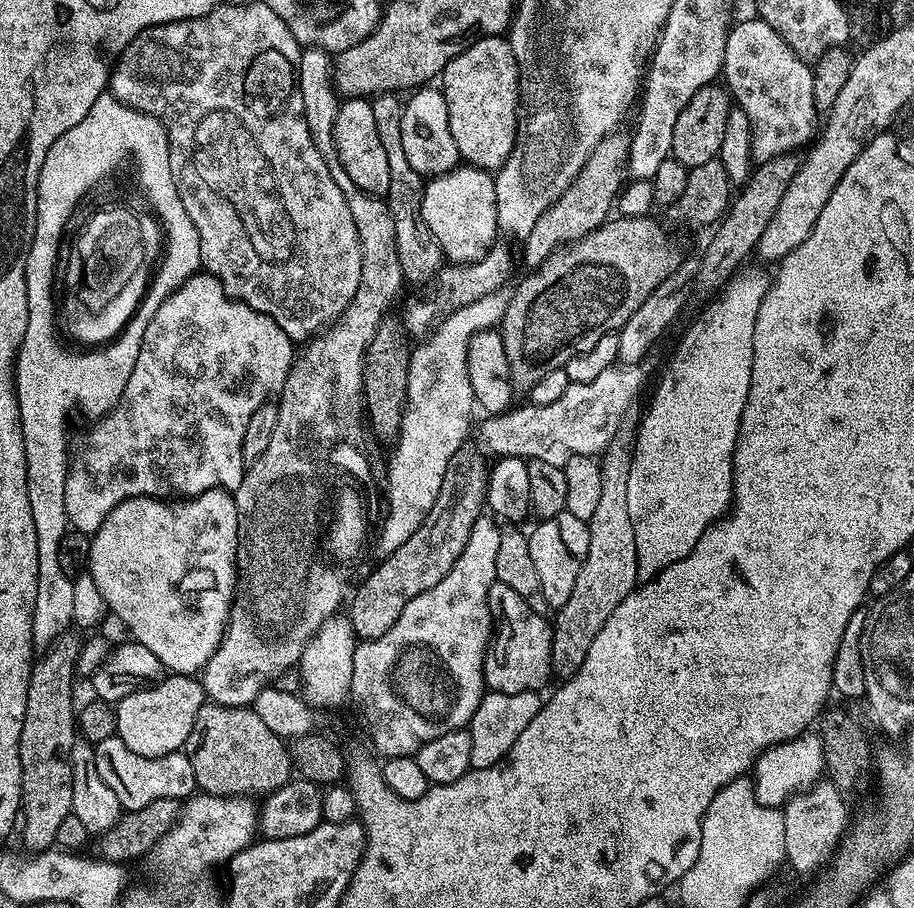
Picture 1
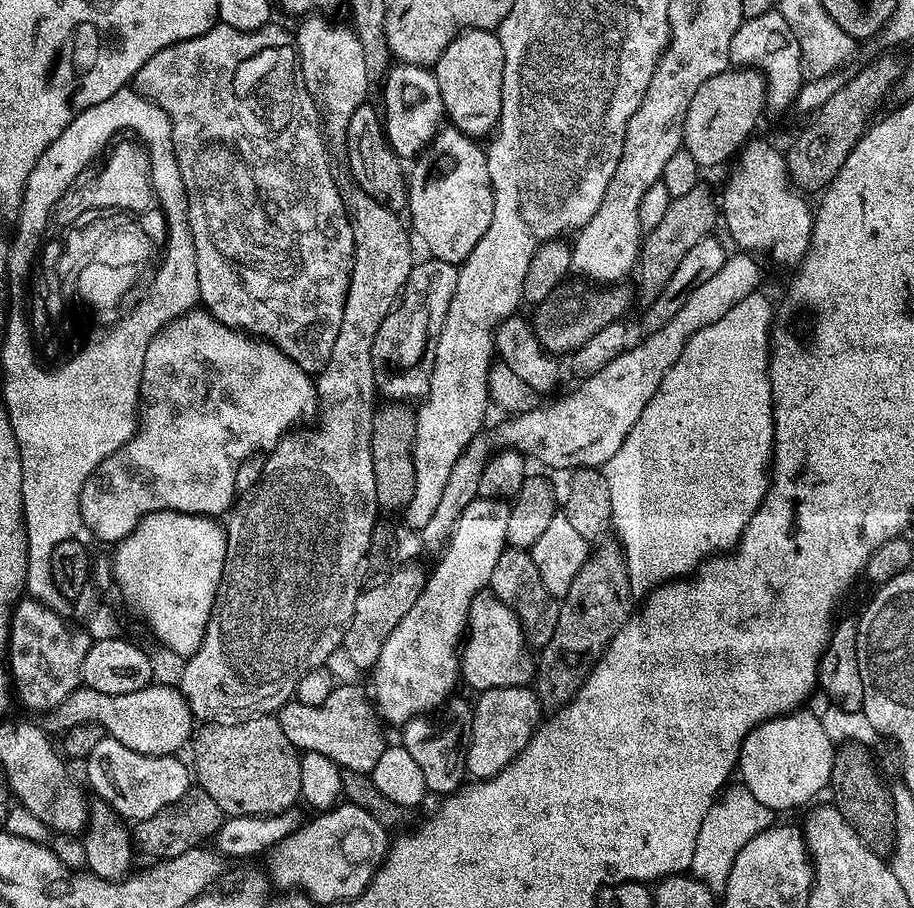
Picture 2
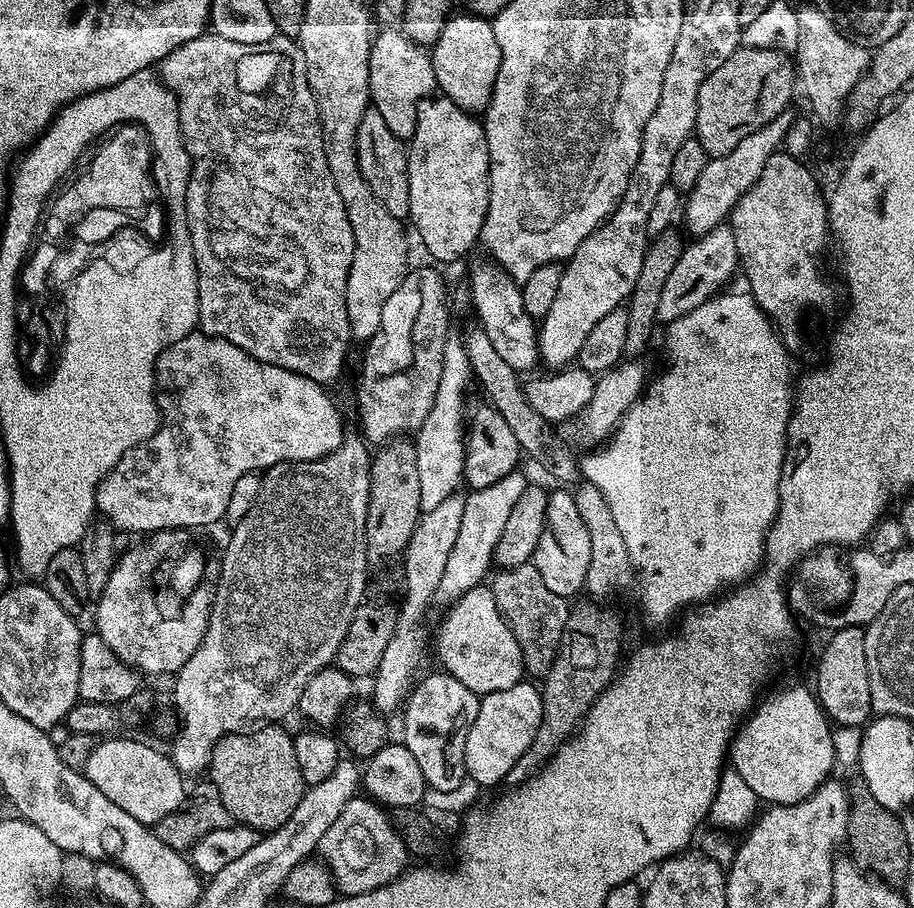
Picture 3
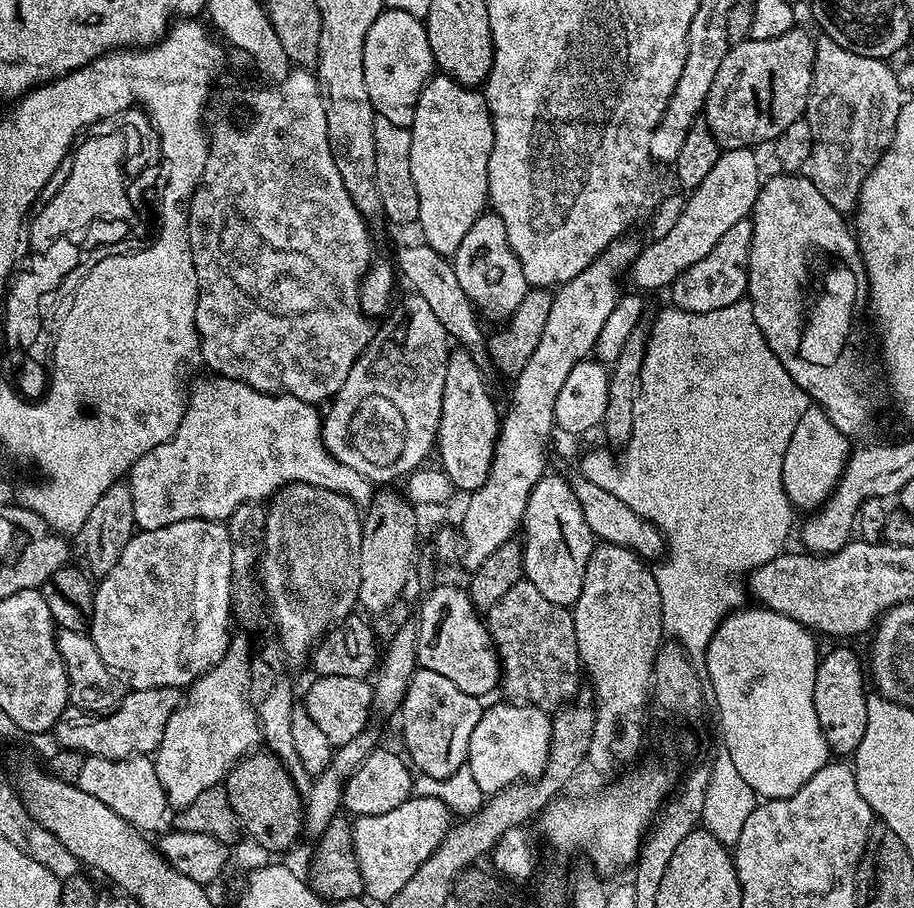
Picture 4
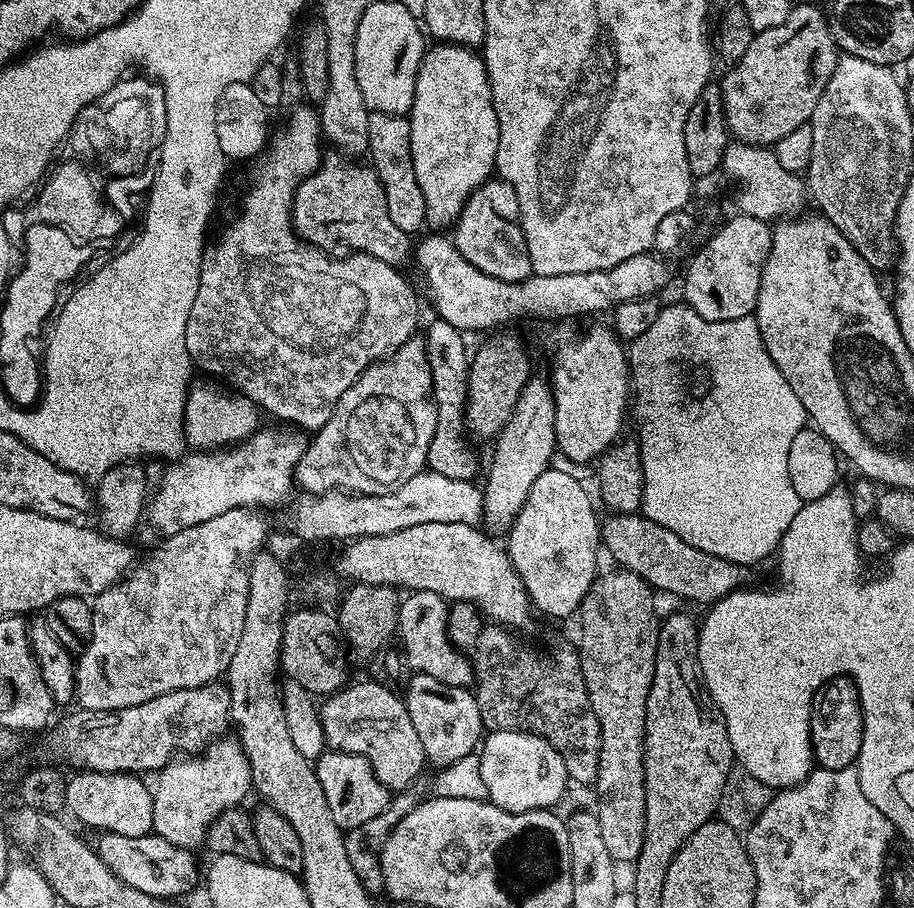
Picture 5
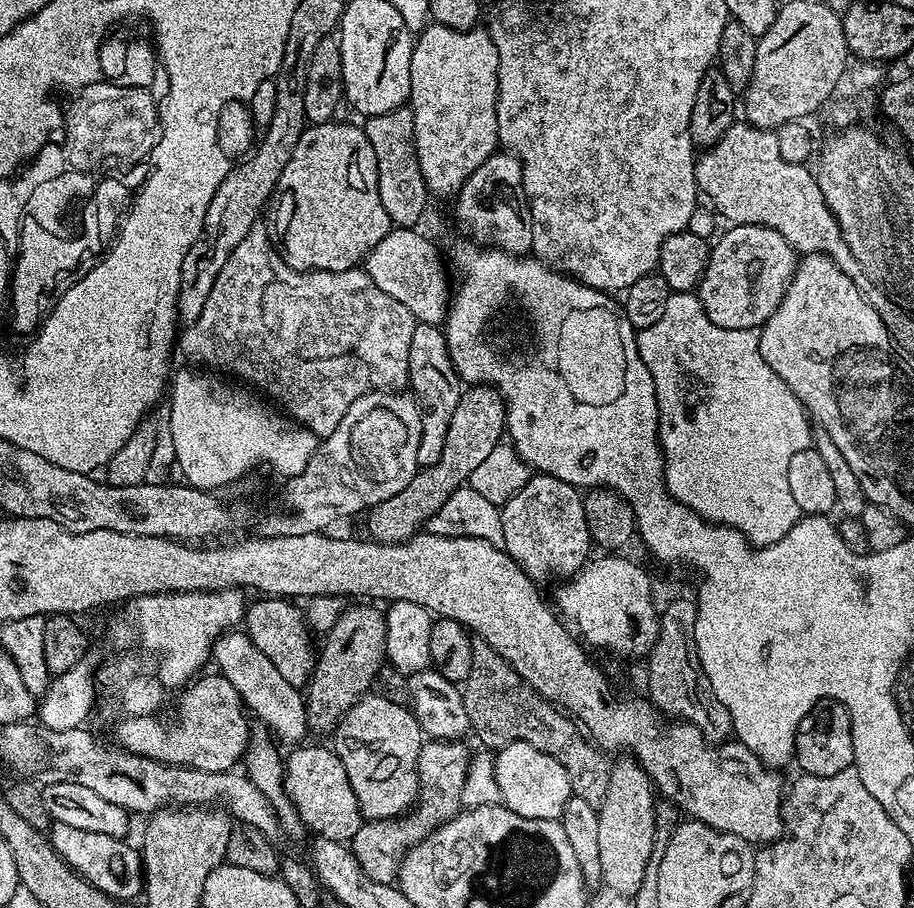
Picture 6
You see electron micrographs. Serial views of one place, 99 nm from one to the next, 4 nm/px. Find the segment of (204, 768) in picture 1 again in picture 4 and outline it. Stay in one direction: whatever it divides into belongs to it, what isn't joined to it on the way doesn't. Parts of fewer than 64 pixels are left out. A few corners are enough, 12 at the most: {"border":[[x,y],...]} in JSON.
{"border":[[256,750],[228,771],[241,829],[284,852],[306,804],[274,753]]}

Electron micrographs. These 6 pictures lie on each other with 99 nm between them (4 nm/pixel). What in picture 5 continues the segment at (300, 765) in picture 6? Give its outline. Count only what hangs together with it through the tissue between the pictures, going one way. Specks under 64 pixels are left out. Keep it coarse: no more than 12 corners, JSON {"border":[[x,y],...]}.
{"border":[[366,758],[315,760],[326,806],[349,830],[386,810],[390,789]]}

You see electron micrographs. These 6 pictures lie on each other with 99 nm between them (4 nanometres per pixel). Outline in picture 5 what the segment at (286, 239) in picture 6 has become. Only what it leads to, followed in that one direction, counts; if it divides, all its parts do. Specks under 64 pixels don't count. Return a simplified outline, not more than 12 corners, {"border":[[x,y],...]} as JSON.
{"border":[[335,150],[298,186],[297,236],[395,268],[412,240],[375,168]]}

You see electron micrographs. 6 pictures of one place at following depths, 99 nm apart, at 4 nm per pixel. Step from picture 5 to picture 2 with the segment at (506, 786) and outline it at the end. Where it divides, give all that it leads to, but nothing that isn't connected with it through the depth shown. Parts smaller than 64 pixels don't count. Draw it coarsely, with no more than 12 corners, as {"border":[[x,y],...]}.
{"border":[[531,687],[475,697],[467,775],[497,776],[541,723]]}

